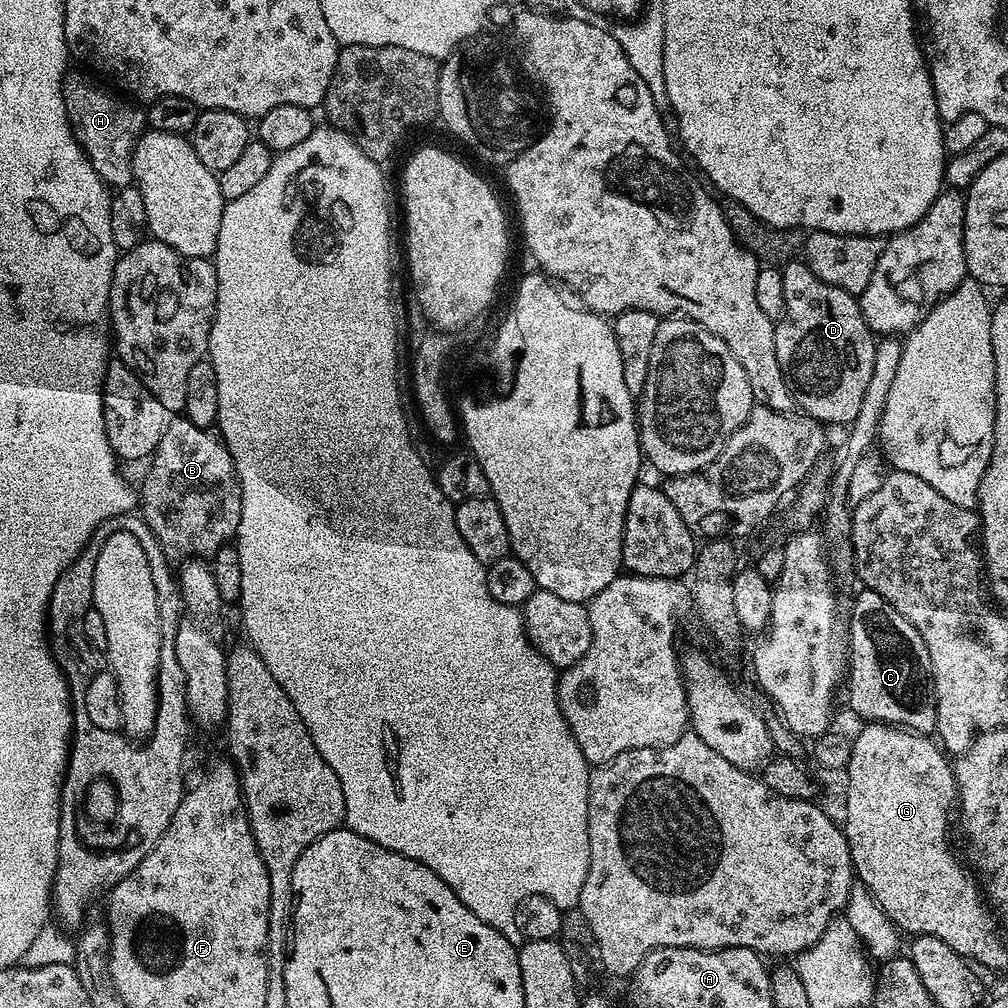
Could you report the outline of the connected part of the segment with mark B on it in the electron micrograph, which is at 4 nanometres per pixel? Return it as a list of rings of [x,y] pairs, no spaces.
[[[185,418],[169,419],[148,466],[144,485],[138,488],[138,512],[168,557],[210,558],[235,537],[242,518],[242,490],[232,455],[219,431],[196,426]]]

